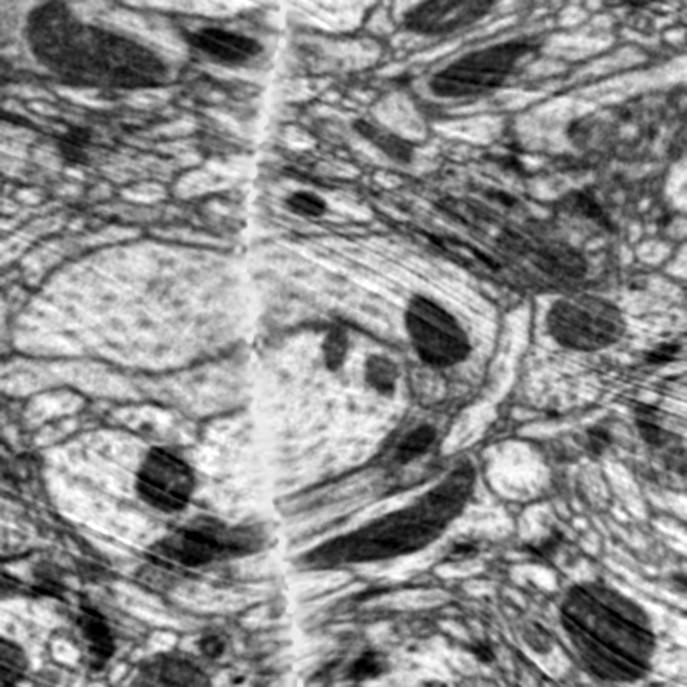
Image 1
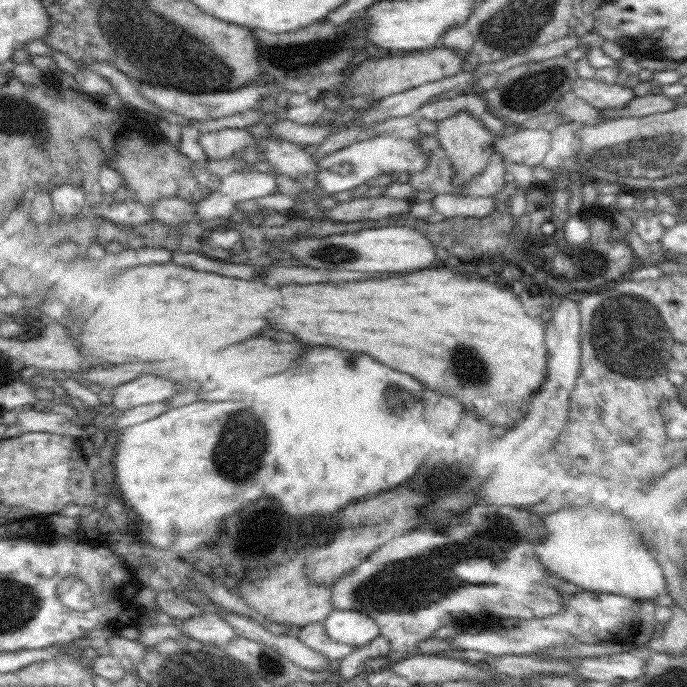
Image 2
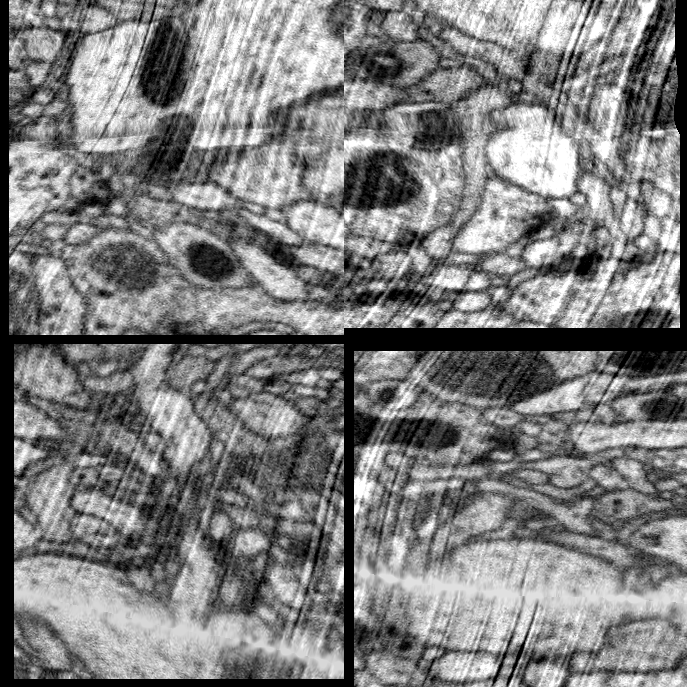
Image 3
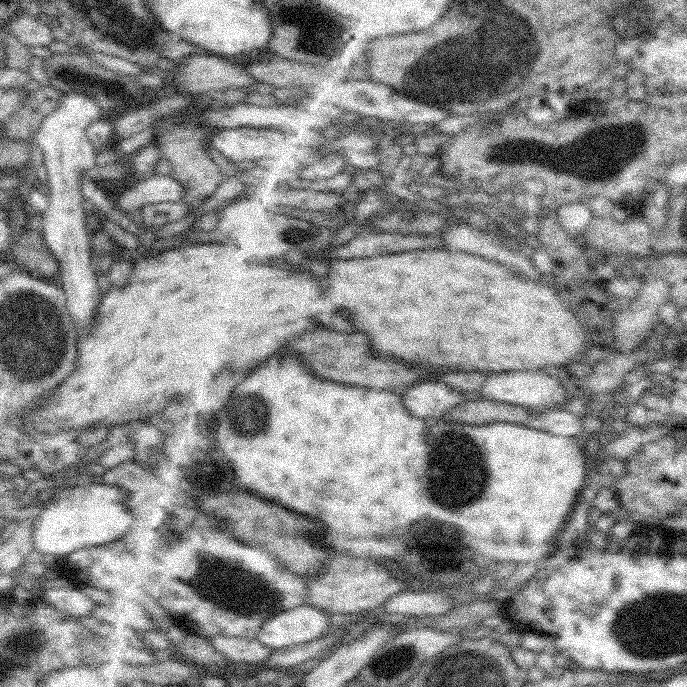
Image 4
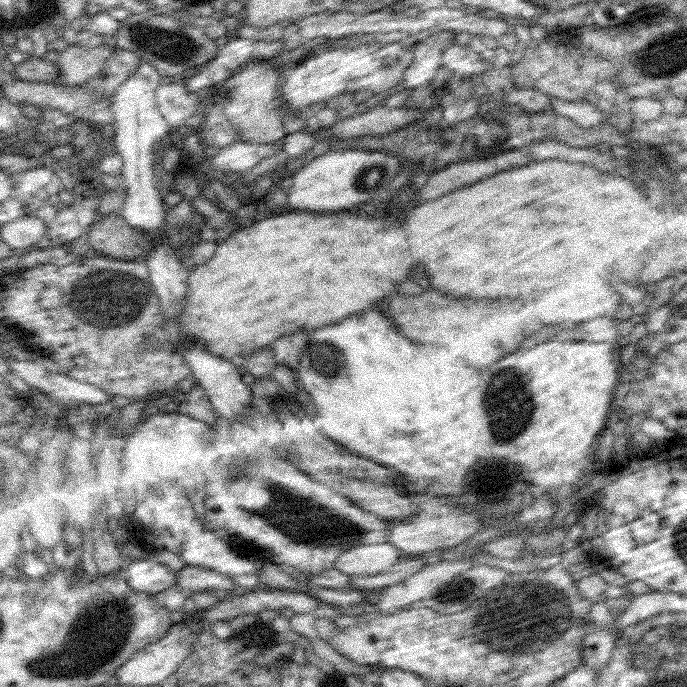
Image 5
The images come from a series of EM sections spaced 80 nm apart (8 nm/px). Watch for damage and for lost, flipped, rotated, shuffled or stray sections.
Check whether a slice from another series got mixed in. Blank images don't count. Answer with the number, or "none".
none

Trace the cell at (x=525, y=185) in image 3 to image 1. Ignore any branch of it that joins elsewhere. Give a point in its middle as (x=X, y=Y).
(x=511, y=470)

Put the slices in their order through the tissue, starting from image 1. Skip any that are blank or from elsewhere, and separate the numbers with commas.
1, 2, 5, 4, 3

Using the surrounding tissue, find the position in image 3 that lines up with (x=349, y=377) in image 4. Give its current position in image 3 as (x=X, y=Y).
(x=614, y=664)

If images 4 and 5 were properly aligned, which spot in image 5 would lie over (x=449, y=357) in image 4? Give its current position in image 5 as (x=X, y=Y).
(x=509, y=286)

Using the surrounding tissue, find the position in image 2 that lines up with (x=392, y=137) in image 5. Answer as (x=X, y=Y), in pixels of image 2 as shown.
(x=326, y=230)

